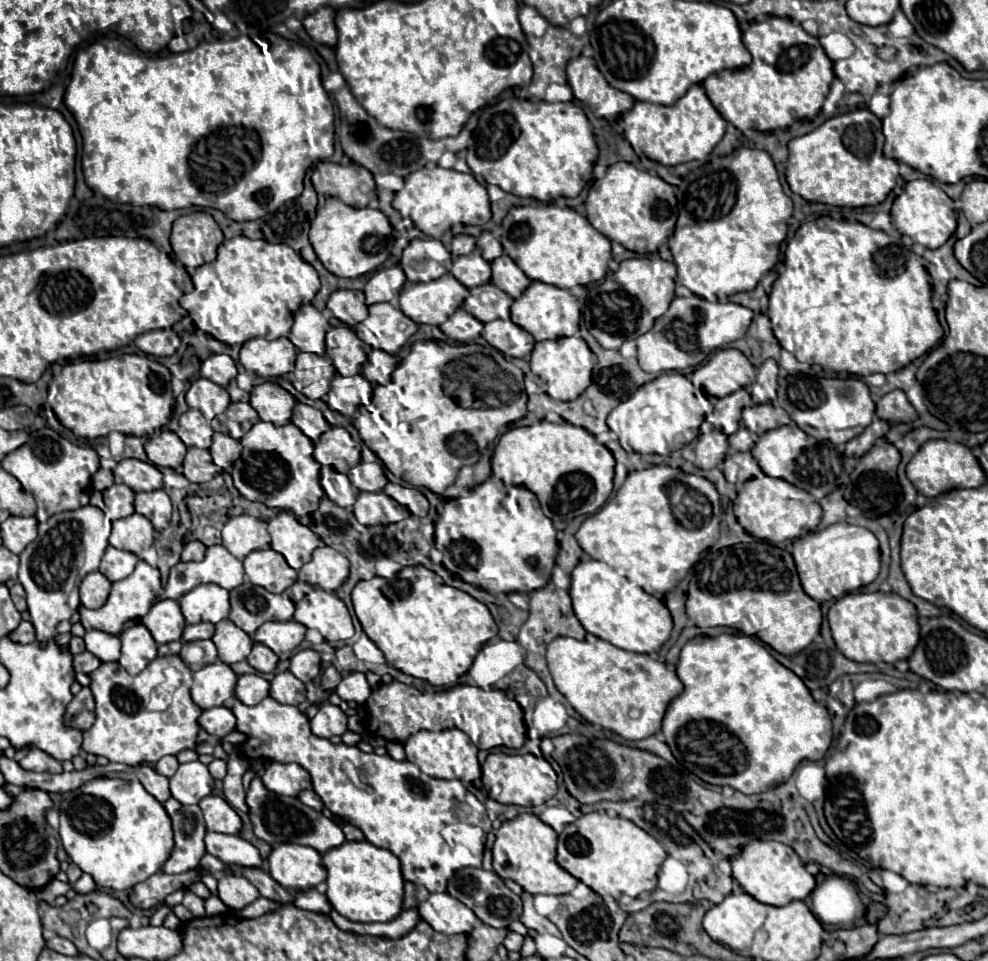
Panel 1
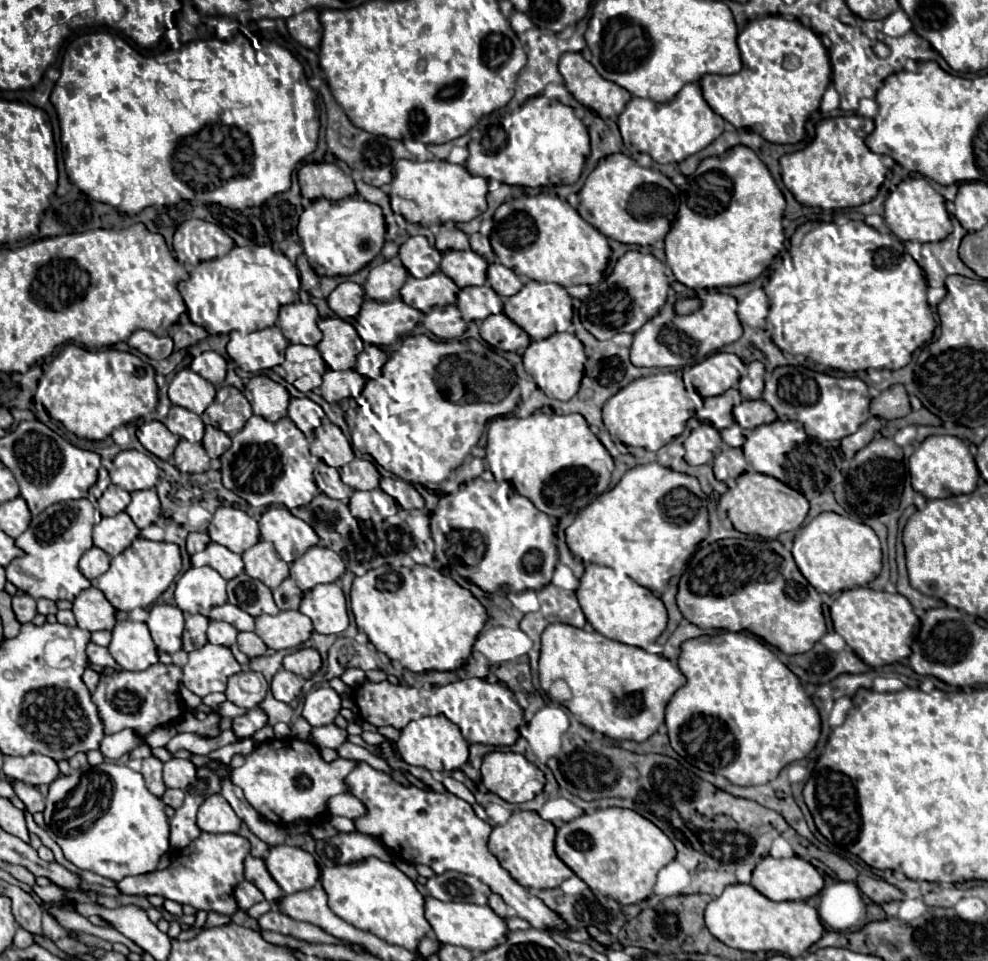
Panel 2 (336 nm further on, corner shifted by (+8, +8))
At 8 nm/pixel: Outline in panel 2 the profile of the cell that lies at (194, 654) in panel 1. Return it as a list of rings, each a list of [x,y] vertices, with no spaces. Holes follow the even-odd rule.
[[[187,615],[185,617],[185,633],[183,633],[183,649],[195,651],[207,643],[207,625],[209,619],[203,615]]]

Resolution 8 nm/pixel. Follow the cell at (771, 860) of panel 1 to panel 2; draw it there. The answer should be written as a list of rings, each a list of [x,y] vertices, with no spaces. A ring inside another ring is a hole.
[[[765,857],[753,871],[751,885],[771,901],[803,901],[823,889],[821,873],[801,857]]]

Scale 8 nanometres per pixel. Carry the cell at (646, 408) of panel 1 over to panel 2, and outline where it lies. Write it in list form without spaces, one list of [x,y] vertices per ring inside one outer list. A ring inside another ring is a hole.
[[[663,371],[635,379],[613,395],[603,407],[603,423],[609,435],[619,439],[623,445],[657,451],[681,435],[687,421],[702,407],[702,397],[697,392],[688,392],[677,373]]]

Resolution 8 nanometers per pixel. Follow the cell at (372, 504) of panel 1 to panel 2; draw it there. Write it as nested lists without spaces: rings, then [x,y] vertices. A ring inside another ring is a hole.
[[[353,491],[351,495],[351,501],[349,501],[349,509],[353,513],[353,517],[361,519],[361,521],[371,520],[372,523],[376,524],[388,517],[383,517],[379,513],[379,509],[375,507],[373,503],[373,497],[371,497],[371,491]]]

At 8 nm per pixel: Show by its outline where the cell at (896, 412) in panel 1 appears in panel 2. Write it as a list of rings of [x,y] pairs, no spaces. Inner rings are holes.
[[[891,385],[871,401],[871,413],[881,419],[897,419],[909,415],[909,395],[903,385]]]

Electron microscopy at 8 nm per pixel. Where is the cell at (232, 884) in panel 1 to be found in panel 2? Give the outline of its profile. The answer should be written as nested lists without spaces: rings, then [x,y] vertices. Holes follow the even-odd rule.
[[[241,881],[241,883],[235,887],[235,899],[237,899],[237,903],[239,903],[241,909],[249,909],[249,907],[253,907],[255,903],[263,901],[265,897],[263,897],[263,893],[261,893],[253,883]]]

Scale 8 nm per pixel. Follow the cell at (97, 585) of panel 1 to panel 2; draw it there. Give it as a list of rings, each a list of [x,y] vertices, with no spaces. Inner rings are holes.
[[[95,587],[79,593],[79,597],[73,601],[73,615],[77,619],[77,625],[91,633],[111,631],[117,623],[117,609]]]

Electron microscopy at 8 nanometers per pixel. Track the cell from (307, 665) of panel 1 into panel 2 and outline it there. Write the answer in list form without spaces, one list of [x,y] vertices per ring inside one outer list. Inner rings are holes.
[[[299,649],[283,659],[283,667],[291,673],[301,675],[303,679],[311,679],[321,669],[321,657],[317,649]]]

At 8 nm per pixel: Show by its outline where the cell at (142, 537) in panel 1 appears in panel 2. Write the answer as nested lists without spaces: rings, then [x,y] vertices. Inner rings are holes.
[[[119,513],[113,517],[103,517],[101,523],[93,529],[93,545],[103,549],[109,557],[115,557],[123,549],[127,549],[133,539],[139,535],[139,529],[131,521],[127,513]]]

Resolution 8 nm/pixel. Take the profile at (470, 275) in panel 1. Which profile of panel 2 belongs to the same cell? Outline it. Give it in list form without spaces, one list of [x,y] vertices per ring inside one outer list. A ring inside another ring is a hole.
[[[449,251],[443,253],[443,261],[439,269],[457,281],[459,287],[471,287],[471,285],[485,285],[485,273],[487,273],[487,261],[477,255],[475,251]]]

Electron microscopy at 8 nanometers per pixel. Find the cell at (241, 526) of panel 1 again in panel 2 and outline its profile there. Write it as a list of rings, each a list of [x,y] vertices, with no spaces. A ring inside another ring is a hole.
[[[219,507],[209,523],[209,537],[233,553],[243,553],[259,541],[259,525],[241,509]]]

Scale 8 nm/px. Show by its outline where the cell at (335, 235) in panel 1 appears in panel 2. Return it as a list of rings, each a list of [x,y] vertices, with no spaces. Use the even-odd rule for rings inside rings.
[[[357,193],[341,201],[324,198],[310,201],[301,213],[296,229],[311,269],[325,277],[353,275],[361,271],[379,255],[385,243],[385,219],[381,207],[365,201]]]

